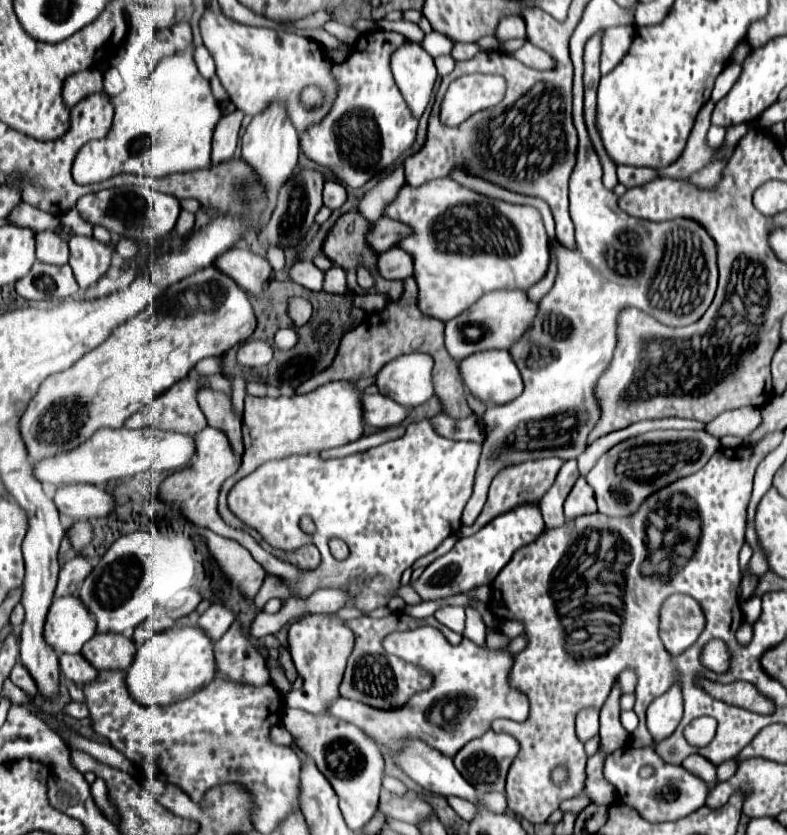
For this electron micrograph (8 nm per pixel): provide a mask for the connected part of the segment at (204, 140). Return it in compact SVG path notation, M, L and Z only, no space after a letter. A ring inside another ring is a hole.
M191 49L181 51L177 55L161 59L151 77L137 89L127 89L111 99L115 107L113 129L105 139L89 141L77 155L73 165L73 179L81 185L85 183L101 183L119 173L133 175L151 175L165 177L169 173L205 169L211 165L211 137L213 129L221 117L221 109L217 99L211 93L209 81L203 79L195 67Z

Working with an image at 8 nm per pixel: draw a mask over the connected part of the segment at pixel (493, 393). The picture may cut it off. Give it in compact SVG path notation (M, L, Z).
M491 349L485 353L473 353L473 355L465 357L459 363L459 377L461 377L463 385L483 403L503 405L503 403L509 403L515 397L519 397L523 391L523 381L521 381L519 369L513 363L509 351L503 351L503 349Z

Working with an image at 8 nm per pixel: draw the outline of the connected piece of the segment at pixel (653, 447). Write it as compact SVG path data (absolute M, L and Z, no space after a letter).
M661 431L659 435L647 433L637 437L637 445L631 445L631 439L623 441L621 445L615 445L597 463L599 489L595 489L595 497L597 497L599 513L607 517L631 517L649 495L675 483L681 477L697 473L717 449L719 449L719 441L705 431L691 431L691 439L677 443L667 443L665 433Z

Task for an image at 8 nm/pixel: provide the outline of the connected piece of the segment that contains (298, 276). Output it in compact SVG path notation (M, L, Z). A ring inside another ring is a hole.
M299 259L289 269L289 275L293 281L297 281L299 285L303 285L311 291L321 291L321 287L323 287L323 271L319 271L311 261Z

